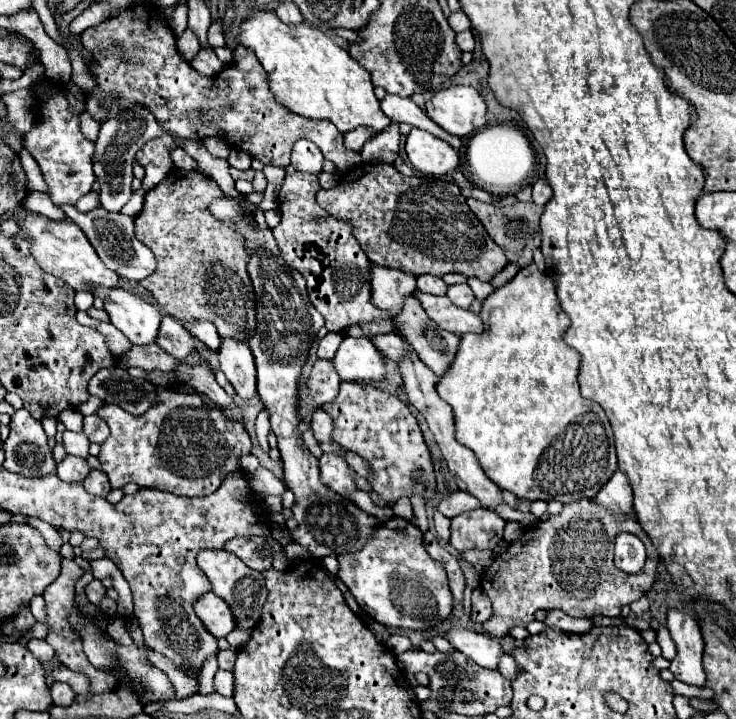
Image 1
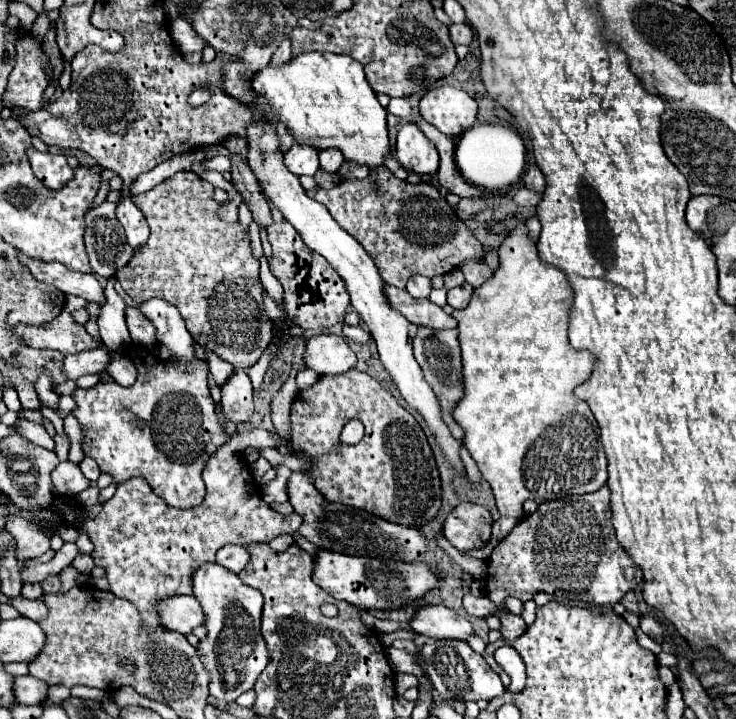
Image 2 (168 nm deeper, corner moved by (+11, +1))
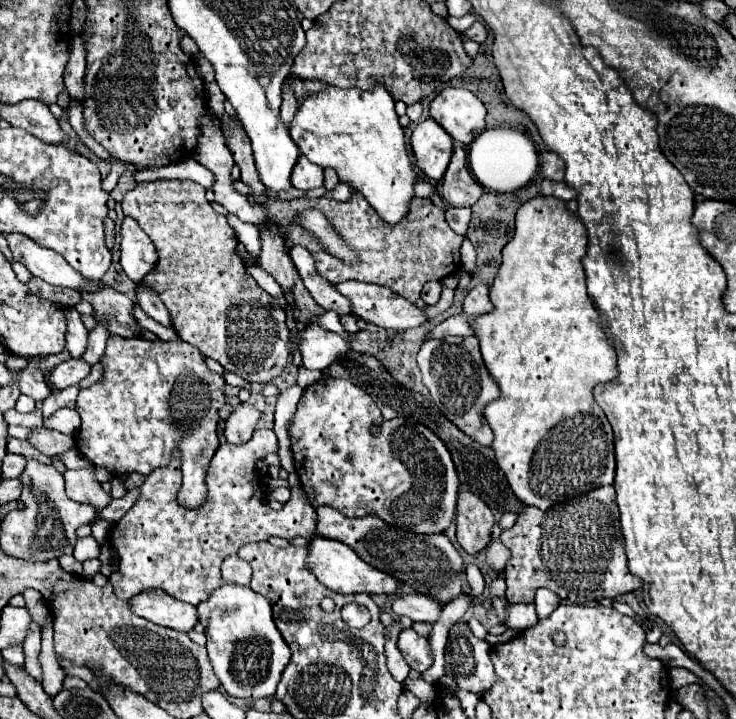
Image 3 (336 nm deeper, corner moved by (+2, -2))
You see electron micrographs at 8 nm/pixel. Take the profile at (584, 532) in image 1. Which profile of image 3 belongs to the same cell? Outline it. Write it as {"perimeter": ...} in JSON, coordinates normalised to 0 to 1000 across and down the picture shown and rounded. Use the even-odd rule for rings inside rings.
{"perimeter":[[[830,676],[808,679],[789,693],[754,701],[740,712],[713,704],[700,732],[681,740],[681,751],[694,765],[686,787],[692,840],[724,837],[730,818],[746,818],[776,840],[792,840],[819,832],[833,834],[841,826],[863,823],[874,815],[871,804],[852,790],[841,709]]]}

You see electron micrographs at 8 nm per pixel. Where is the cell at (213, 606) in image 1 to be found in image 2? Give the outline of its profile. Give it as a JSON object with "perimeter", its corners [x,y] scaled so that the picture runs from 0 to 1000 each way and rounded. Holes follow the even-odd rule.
{"perimeter":[[[239,828],[215,836],[212,850],[223,872],[234,878],[245,878],[247,883],[258,880],[264,872],[277,866],[277,853],[272,839],[261,828]]]}

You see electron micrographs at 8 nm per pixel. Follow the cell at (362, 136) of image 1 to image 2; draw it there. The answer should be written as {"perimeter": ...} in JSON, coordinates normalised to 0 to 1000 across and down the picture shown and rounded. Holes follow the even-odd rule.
{"perimeter":[[[459,207],[435,210],[435,238],[457,241],[465,227],[467,227],[467,218],[465,218],[465,213]]]}

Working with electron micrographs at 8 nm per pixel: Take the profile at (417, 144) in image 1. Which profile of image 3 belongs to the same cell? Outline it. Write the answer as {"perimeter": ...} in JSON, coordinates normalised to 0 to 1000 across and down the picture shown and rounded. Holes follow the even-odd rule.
{"perimeter":[[[580,164],[564,175],[558,186],[558,209],[569,236],[580,248],[599,250],[615,211],[615,192],[588,164]]]}

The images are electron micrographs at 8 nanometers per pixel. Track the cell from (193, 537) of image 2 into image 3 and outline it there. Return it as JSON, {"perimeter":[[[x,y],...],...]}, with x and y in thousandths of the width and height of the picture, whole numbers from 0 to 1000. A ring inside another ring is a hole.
{"perimeter":[[[346,598],[344,609],[327,620],[319,618],[300,618],[298,626],[292,629],[284,656],[281,656],[281,698],[268,707],[268,709],[254,709],[240,701],[240,682],[246,679],[246,634],[235,629],[235,640],[224,651],[208,654],[197,670],[189,679],[189,693],[186,698],[173,709],[173,715],[151,732],[148,743],[148,757],[159,768],[159,790],[148,801],[148,809],[154,812],[156,829],[164,834],[181,834],[189,823],[197,823],[202,818],[216,818],[227,823],[230,829],[240,832],[249,837],[269,843],[284,832],[287,821],[298,818],[303,812],[300,807],[300,782],[306,773],[319,771],[330,757],[341,754],[355,754],[365,751],[368,745],[382,745],[382,748],[425,748],[428,745],[428,729],[431,729],[431,715],[428,707],[420,701],[414,682],[409,679],[409,670],[404,662],[393,665],[395,673],[395,693],[393,698],[379,709],[368,709],[363,704],[360,682],[352,673],[352,659],[346,654],[349,640],[355,640],[363,629],[376,629],[379,615],[371,598]]]}

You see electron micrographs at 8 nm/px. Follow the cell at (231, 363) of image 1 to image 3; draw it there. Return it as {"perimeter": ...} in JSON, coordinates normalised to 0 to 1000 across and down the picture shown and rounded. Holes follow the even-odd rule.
{"perimeter":[[[325,559],[306,587],[306,609],[314,618],[330,618],[344,606],[346,590],[355,581],[355,570],[341,559]]]}

